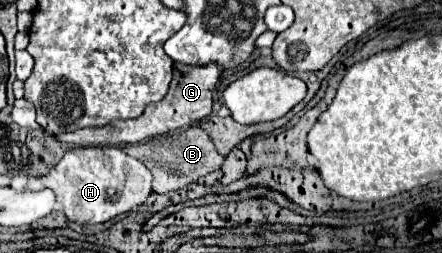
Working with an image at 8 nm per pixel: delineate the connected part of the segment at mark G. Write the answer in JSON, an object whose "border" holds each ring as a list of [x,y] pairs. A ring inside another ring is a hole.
{"border":[[[175,64],[173,66],[173,80],[169,84],[169,92],[165,94],[163,100],[149,104],[139,118],[135,118],[135,120],[115,120],[109,126],[65,132],[65,134],[57,134],[55,138],[59,142],[69,142],[69,144],[77,144],[77,146],[107,146],[107,144],[109,146],[121,146],[121,144],[139,144],[139,142],[145,142],[153,136],[161,136],[161,134],[167,134],[171,130],[185,128],[185,126],[199,122],[199,120],[203,120],[211,114],[213,88],[215,88],[219,76],[221,76],[221,70],[217,68],[217,64],[207,64],[207,66],[199,66],[199,68],[187,66],[187,64]]]}

